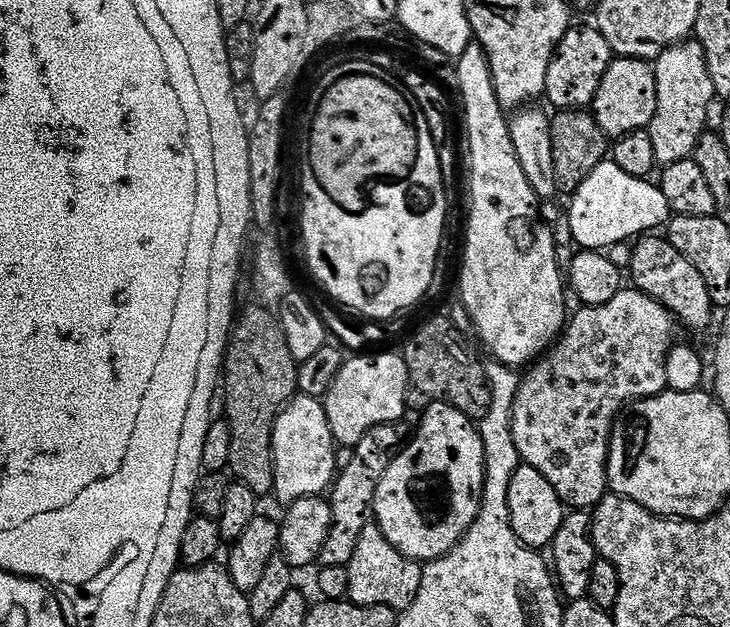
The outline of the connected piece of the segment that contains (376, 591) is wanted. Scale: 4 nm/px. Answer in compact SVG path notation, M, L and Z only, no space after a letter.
M368 522L358 532L352 561L346 566L350 574L348 600L358 608L408 609L418 591L418 572L416 576L412 564L411 559L401 557L399 550L392 547L375 523Z

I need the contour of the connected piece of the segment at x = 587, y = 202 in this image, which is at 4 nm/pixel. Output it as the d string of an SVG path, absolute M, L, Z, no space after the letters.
M603 160L591 171L584 182L576 189L574 200L568 210L568 228L576 245L582 250L606 250L608 246L616 246L626 240L665 227L672 217L669 199L660 186L649 179L636 178L622 170L614 160Z

